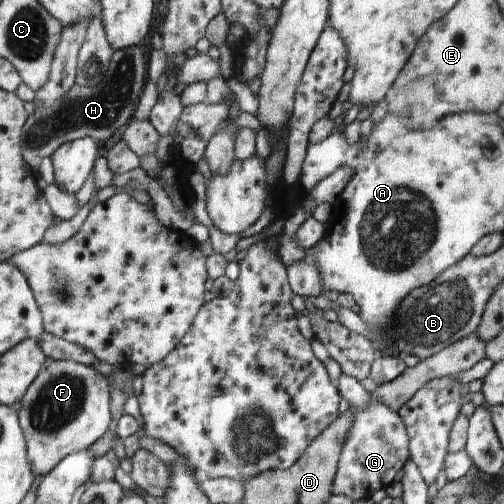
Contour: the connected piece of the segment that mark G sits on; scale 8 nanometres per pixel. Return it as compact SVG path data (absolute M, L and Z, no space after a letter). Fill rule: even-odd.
M342 373L335 385L341 398L349 402L353 426L349 430L350 442L345 442L346 454L342 454L342 466L338 466L334 494L344 495L354 501L369 499L376 490L383 493L384 488L390 486L394 476L400 472L402 464L408 461L410 438L407 426L398 412L374 399L357 378Z

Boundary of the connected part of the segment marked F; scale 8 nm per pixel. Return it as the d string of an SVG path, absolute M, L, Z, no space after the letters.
M55 360L41 372L22 400L21 425L29 440L29 459L35 475L50 474L67 456L89 450L110 430L114 420L112 388L107 374L74 360Z

